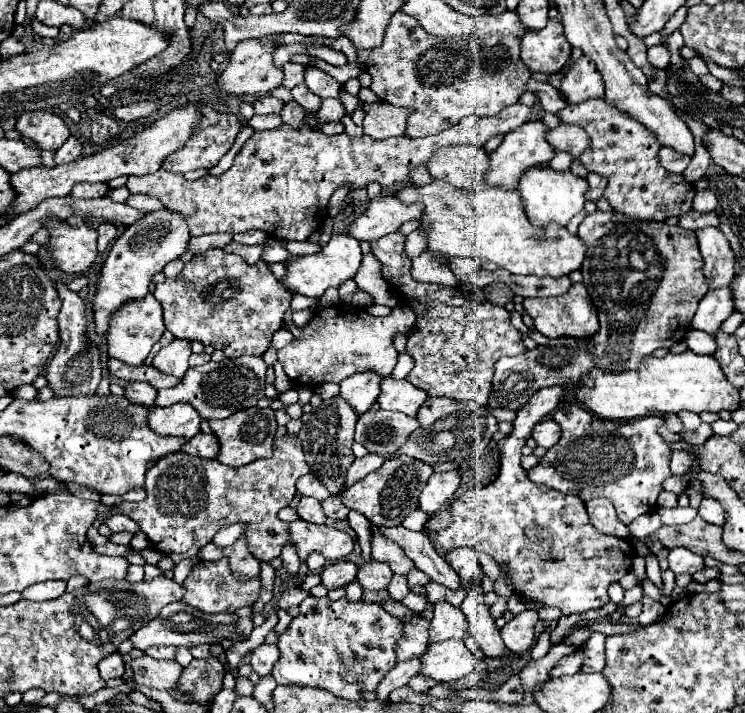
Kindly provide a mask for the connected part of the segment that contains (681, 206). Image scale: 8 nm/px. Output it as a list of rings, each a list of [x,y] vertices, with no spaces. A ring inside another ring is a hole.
[[[606,100],[572,104],[558,112],[558,116],[562,122],[578,124],[588,132],[592,144],[580,156],[580,162],[588,172],[596,172],[608,180],[604,196],[616,208],[616,212],[622,212],[630,218],[664,222],[668,216],[680,216],[692,210],[692,198],[696,190],[684,180],[684,176],[668,174],[668,170],[660,166],[660,144],[646,126],[632,120],[628,114],[618,112]]]

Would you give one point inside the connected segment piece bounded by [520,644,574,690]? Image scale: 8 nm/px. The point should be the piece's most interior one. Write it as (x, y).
(533, 673)

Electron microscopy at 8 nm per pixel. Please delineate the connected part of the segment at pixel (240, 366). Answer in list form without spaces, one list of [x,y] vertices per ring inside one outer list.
[[[240,356],[240,358],[226,358],[224,362],[208,362],[204,366],[190,368],[182,384],[174,388],[158,390],[156,406],[170,406],[176,402],[192,404],[204,420],[212,418],[228,418],[238,410],[256,406],[258,400],[264,398],[264,384],[266,384],[266,362],[260,356]]]

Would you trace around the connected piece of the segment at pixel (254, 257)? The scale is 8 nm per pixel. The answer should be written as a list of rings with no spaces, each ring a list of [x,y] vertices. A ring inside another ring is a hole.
[[[232,242],[230,246],[224,246],[224,250],[228,250],[228,252],[236,252],[236,254],[240,254],[246,262],[258,262],[260,260],[260,246],[242,246],[242,244],[238,244],[238,242]]]

